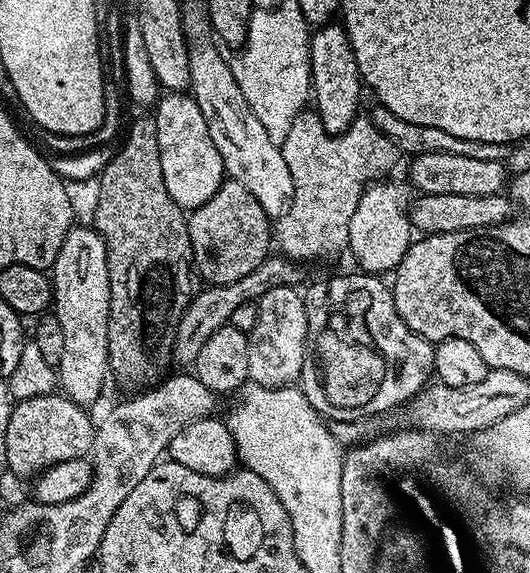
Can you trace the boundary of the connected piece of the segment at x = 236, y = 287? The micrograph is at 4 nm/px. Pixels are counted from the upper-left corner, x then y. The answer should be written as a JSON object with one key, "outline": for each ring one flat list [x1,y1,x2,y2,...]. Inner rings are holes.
{"outline":[[272,254,256,269,250,270,250,274,246,274,246,278,238,278,238,282,201,287,201,292,199,289,193,295,192,301,186,306,176,327,176,341,172,347,173,361,177,365,179,363,188,364,188,366,195,365,198,350,202,350,206,338,210,338,210,334,214,334,214,330,229,323,234,310,238,310,238,306,260,301,262,294,266,294,266,290,271,288,277,288,283,284,299,285,299,280,304,276,304,272,300,268,303,267,298,266,297,261,289,260,280,254]]}

